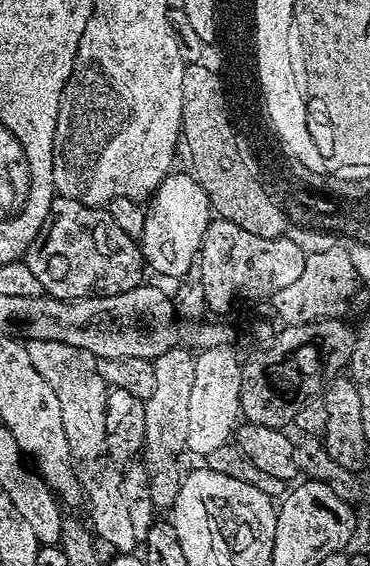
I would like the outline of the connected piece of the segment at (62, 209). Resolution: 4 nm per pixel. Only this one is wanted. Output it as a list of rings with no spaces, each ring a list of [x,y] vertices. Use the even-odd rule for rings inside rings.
[[[53,195],[46,222],[22,257],[41,289],[55,300],[113,296],[140,287],[146,276],[139,243],[118,227],[104,208],[90,208],[65,196]]]

